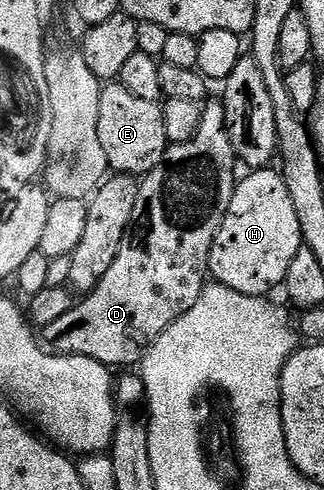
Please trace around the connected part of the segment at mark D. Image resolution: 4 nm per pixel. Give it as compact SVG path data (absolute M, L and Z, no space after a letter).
M215 101L215 103L210 103L211 102L208 102L206 106L202 108L199 128L196 129L196 133L192 139L185 141L183 144L170 144L159 166L152 167L150 171L142 176L141 182L139 183L139 192L137 193L137 205L133 205L133 217L125 229L125 237L121 241L121 249L117 249L117 257L114 259L113 265L109 265L109 273L105 273L105 277L101 277L99 284L87 295L82 296L82 298L72 306L71 311L65 313L65 317L60 317L57 321L53 321L53 325L42 328L41 342L46 351L56 355L80 355L81 357L89 357L93 361L103 363L109 369L116 369L115 367L123 367L119 369L134 368L131 367L134 363L135 366L142 364L143 355L153 345L153 341L157 341L157 337L161 337L161 333L170 323L177 321L177 317L184 315L184 313L197 301L197 297L201 297L203 288L209 279L211 246L217 237L217 229L221 225L221 221L229 209L231 192L237 182L236 176L231 176L233 152L231 149L231 142L227 136L225 109L223 108L222 102Z

